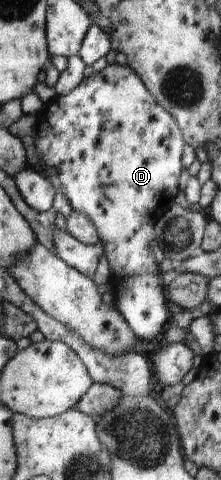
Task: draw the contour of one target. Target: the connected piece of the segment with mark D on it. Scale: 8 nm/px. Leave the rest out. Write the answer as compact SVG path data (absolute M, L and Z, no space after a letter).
M117 63L107 64L101 72L84 78L69 94L57 96L45 107L43 116L47 118L50 132L37 132L35 152L41 158L36 166L44 171L55 168L71 211L85 214L95 224L99 239L103 242L103 255L109 260L110 271L113 272L111 280L118 280L117 287L110 284L116 308L126 317L135 336L151 342L163 332L169 318L157 262L153 260L151 252L151 242L157 236L153 234L153 218L157 220L165 210L171 208L181 185L179 172L183 170L181 154L185 146L182 129L171 110L155 101L154 94L146 88L142 78L128 65L120 66Z

